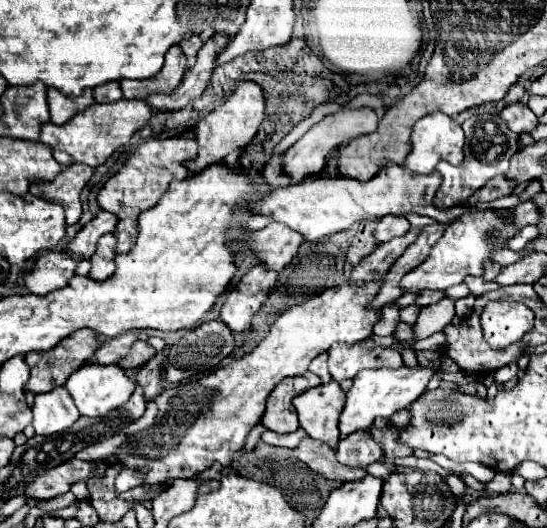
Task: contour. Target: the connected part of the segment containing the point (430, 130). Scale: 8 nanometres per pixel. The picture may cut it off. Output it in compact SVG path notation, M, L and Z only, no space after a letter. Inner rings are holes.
M432 113L432 115L422 117L414 125L412 151L408 153L408 157L404 159L404 163L400 167L412 175L430 175L434 171L434 167L438 165L438 161L442 161L442 159L452 165L460 165L464 161L464 131L454 119L446 117L444 113Z

